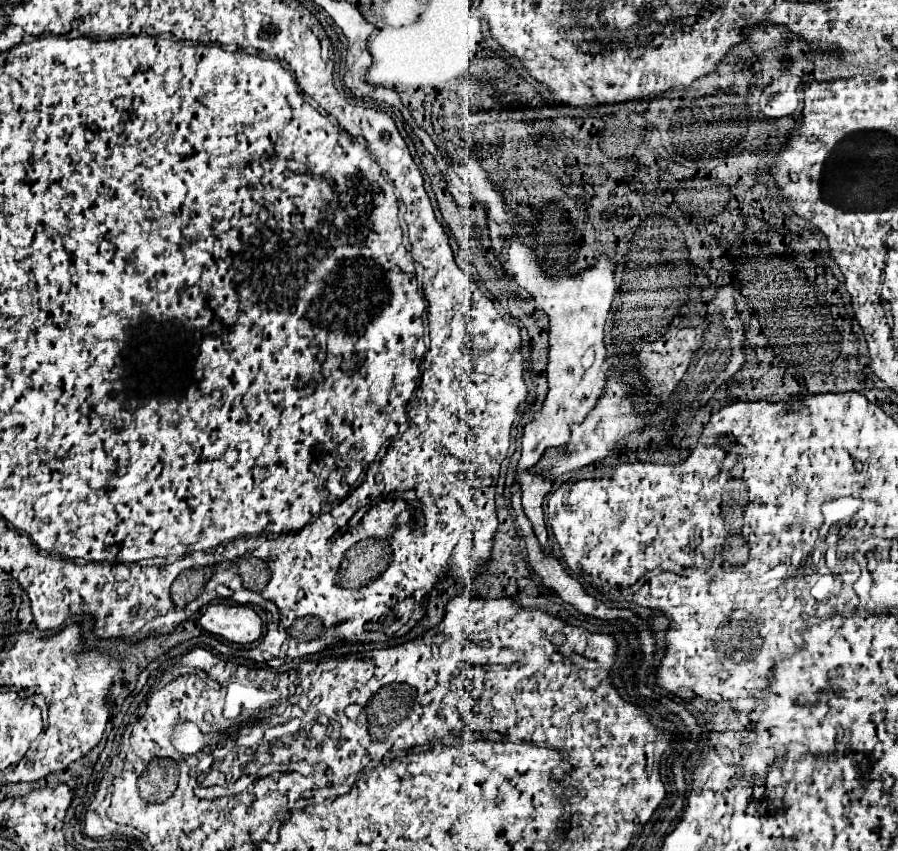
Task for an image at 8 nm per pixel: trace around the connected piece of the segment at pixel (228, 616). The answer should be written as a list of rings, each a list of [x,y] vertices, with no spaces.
[[[209,605],[201,617],[201,627],[239,645],[249,645],[263,635],[263,621],[249,605]]]

